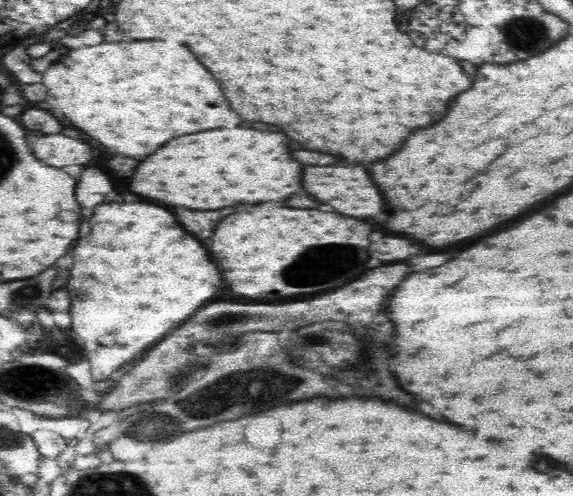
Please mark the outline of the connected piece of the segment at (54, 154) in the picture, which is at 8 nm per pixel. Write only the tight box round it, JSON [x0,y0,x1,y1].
[30,135,90,167]

